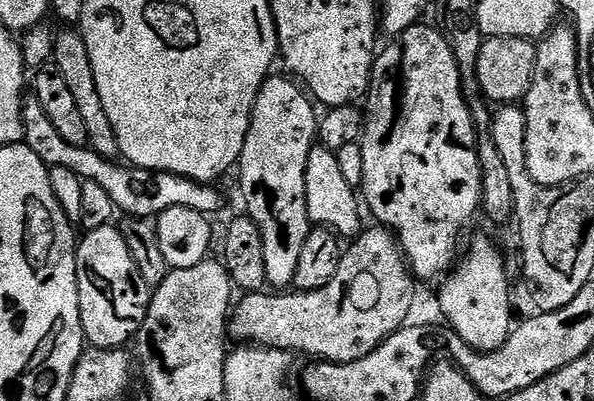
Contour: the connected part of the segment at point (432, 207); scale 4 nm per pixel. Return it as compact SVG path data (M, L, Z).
M420 23L409 27L404 33L398 34L397 39L387 50L380 52L375 59L375 67L371 71L371 88L365 98L365 120L363 123L363 136L361 144L361 159L365 159L365 175L361 186L362 196L365 198L365 205L371 208L371 213L376 217L380 226L391 230L395 235L395 240L399 242L407 264L414 276L420 282L431 281L442 278L456 264L455 248L459 245L459 232L467 225L467 217L471 217L481 209L483 200L483 168L479 162L478 148L462 145L459 142L459 133L467 132L474 134L476 127L471 121L471 109L467 106L467 98L463 96L463 80L459 74L459 64L457 59L453 59L453 51L449 43L439 32L434 24L426 25Z

